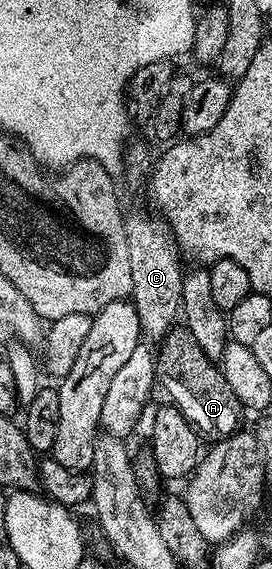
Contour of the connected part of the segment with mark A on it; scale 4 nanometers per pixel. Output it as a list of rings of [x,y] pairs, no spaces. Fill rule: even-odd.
[[[175,325],[160,341],[156,351],[158,370],[156,383],[166,390],[166,395],[173,406],[184,413],[199,436],[210,438],[210,441],[226,439],[239,430],[238,411],[240,404],[236,393],[232,393],[232,385],[224,377],[221,366],[215,360],[209,359],[200,349],[196,337],[185,325]]]

